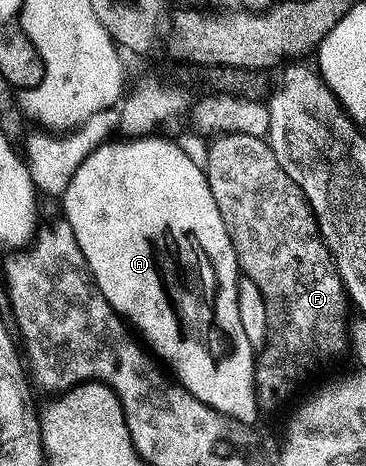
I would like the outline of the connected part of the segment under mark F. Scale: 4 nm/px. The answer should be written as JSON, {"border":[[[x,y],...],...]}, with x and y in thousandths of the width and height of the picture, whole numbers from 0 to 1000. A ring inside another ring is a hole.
{"border":[[[596,288],[574,305],[582,307],[560,330],[560,348],[555,339],[555,363],[577,403],[577,421],[587,421],[598,464],[609,464],[609,481],[626,494],[650,582],[672,599],[697,605],[727,652],[732,717],[697,768],[691,824],[705,865],[716,873],[746,871],[757,854],[784,852],[842,803],[861,800],[885,777],[945,758],[954,712],[943,682],[943,612],[932,605],[844,431],[828,421],[817,395],[806,395],[806,386],[773,369],[732,303],[661,288]]]}

